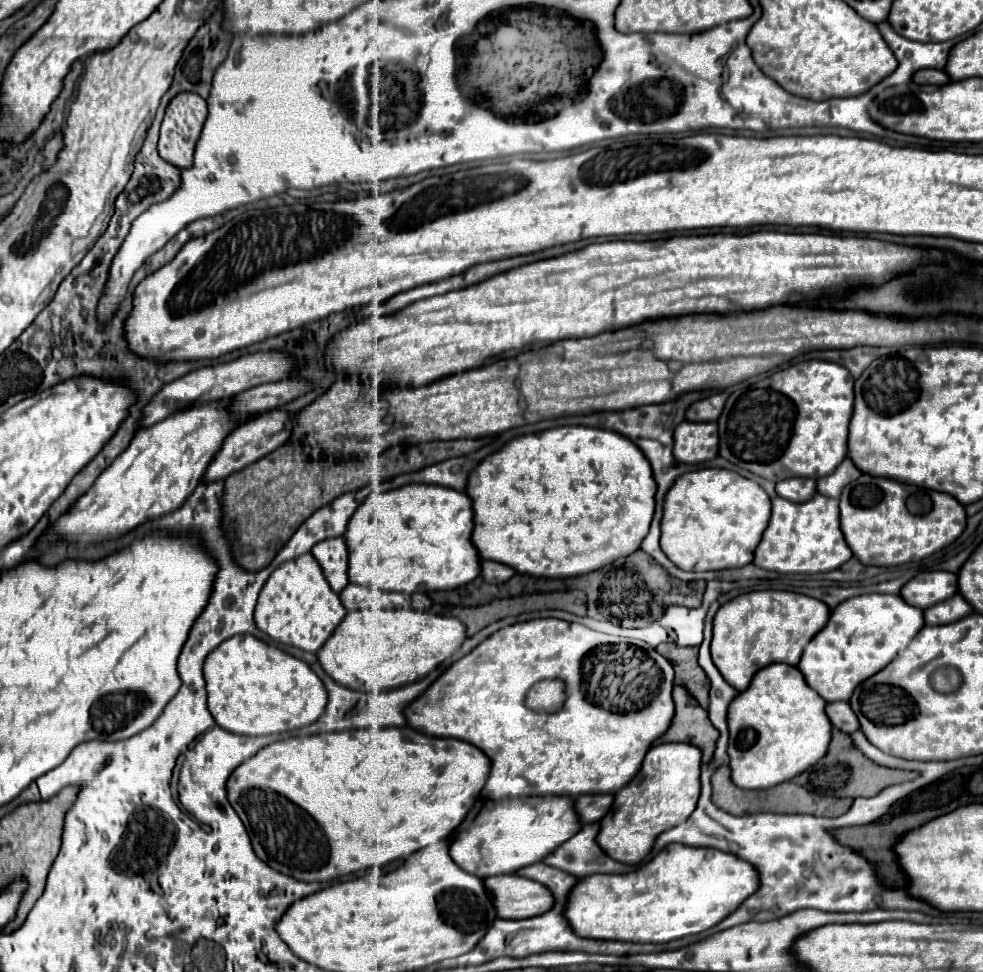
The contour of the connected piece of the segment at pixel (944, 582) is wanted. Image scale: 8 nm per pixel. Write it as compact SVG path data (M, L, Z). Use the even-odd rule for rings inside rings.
M925 571L903 585L901 597L919 609L941 603L957 593L957 575L949 571Z

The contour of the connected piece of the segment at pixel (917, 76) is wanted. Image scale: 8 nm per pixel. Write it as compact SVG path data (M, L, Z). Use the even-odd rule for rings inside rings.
M921 69L921 71L913 73L913 83L943 85L943 83L947 83L947 75L943 71L935 71L935 69Z

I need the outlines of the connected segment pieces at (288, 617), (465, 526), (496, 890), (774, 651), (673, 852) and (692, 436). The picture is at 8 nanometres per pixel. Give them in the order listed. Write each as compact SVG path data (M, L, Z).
M311 553L281 563L265 581L255 607L255 623L273 641L315 653L345 617L339 595L331 591Z
M411 483L391 491L373 491L353 513L347 523L345 543L349 549L349 583L363 587L377 587L383 591L417 593L437 589L457 589L479 577L481 559L471 543L473 509L465 493L449 487Z
M519 875L489 877L483 883L493 899L497 917L501 919L535 917L553 905L553 897L549 897L545 885Z
M751 591L719 607L713 619L711 657L729 685L737 691L749 687L751 677L771 663L797 665L803 645L825 627L829 607L813 597L791 591Z
M671 843L641 869L621 875L591 875L579 879L569 893L563 917L579 937L627 943L667 943L655 939L679 939L717 925L757 887L759 877L747 861L715 849Z
M683 421L675 427L673 439L675 439L673 457L679 463L699 465L715 459L719 453L719 447L717 447L719 435L717 435L715 423Z

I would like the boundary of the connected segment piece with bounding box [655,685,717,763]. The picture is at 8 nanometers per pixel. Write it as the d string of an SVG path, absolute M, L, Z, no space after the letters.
M681 685L673 687L673 701L675 701L675 717L669 729L655 743L669 743L669 741L695 743L703 753L703 763L709 763L715 751L717 729L709 725L707 711L701 709L699 703L691 697L691 693Z

